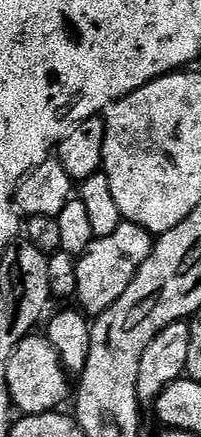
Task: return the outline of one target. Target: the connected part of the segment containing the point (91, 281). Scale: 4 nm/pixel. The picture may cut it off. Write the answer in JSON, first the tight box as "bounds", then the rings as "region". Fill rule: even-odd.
{"bounds":[76,224,153,315],"region":[[[122,224],[113,231],[113,235],[97,237],[91,242],[83,255],[76,260],[77,267],[77,305],[84,314],[98,315],[104,313],[121,295],[125,295],[129,283],[133,283],[133,275],[149,259],[153,244],[152,234],[146,233],[136,225]]]}

